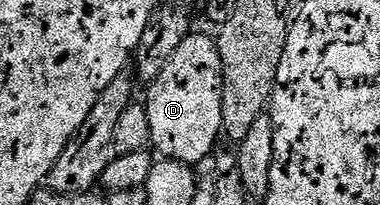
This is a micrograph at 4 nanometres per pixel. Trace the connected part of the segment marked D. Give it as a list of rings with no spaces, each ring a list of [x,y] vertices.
[[[192,32],[173,52],[173,60],[165,64],[161,76],[150,83],[145,99],[149,112],[149,132],[151,133],[151,146],[159,149],[164,159],[184,164],[203,162],[211,154],[215,141],[223,134],[223,121],[221,120],[221,100],[223,99],[223,65],[219,55],[219,44],[214,37],[207,34]]]

